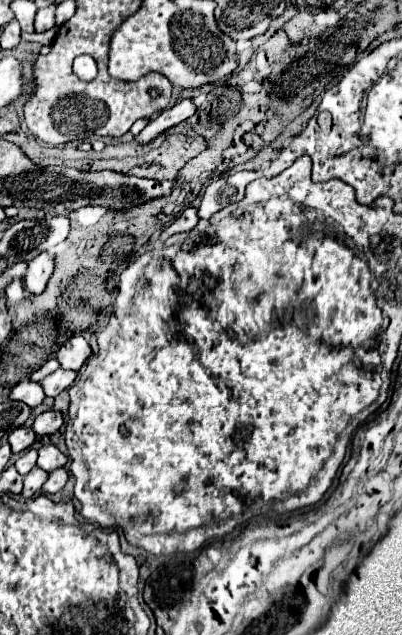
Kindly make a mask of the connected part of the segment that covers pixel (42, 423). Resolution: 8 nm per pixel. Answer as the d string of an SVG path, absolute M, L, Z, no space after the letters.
M46 411L34 419L34 433L36 435L52 435L62 427L62 413L60 411Z

